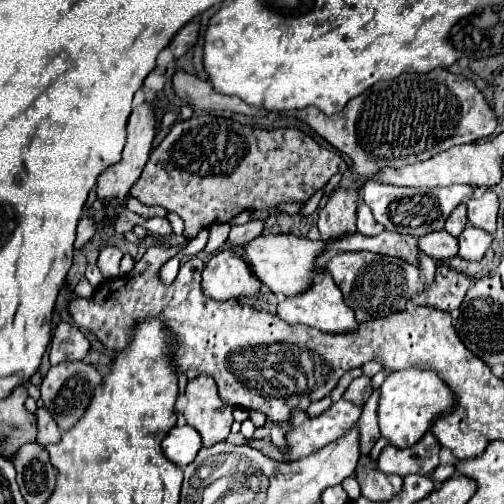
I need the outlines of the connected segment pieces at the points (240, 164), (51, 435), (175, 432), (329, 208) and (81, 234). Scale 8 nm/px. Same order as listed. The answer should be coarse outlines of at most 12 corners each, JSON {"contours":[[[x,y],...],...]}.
{"contours":[[[175,123],[129,195],[185,239],[347,169],[299,129]],[[37,409],[39,445],[57,443],[57,423],[45,409]],[[191,425],[173,427],[161,447],[167,459],[185,467],[203,441]],[[335,189],[319,211],[323,241],[357,231],[357,189]],[[93,209],[83,211],[75,249],[81,249],[95,235]]]}

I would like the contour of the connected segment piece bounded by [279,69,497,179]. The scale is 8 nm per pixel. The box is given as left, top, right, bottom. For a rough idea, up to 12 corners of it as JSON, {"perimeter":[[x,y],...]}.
{"perimeter":[[447,69],[379,81],[303,121],[371,179],[489,137],[497,117]]}

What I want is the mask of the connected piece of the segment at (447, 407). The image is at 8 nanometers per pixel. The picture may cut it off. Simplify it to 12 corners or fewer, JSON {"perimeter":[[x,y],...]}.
{"perimeter":[[403,369],[381,385],[379,427],[411,447],[455,409],[431,369]]}

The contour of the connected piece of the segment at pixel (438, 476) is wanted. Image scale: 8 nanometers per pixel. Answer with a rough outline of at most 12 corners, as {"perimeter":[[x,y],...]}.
{"perimeter":[[441,463],[433,471],[437,483],[455,475],[455,463]]}

